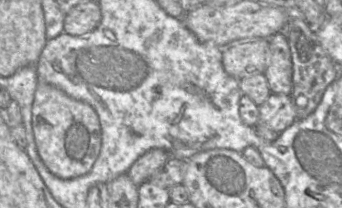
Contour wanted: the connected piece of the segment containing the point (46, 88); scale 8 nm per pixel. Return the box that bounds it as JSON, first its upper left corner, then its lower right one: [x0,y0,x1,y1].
[32,81,101,180]

